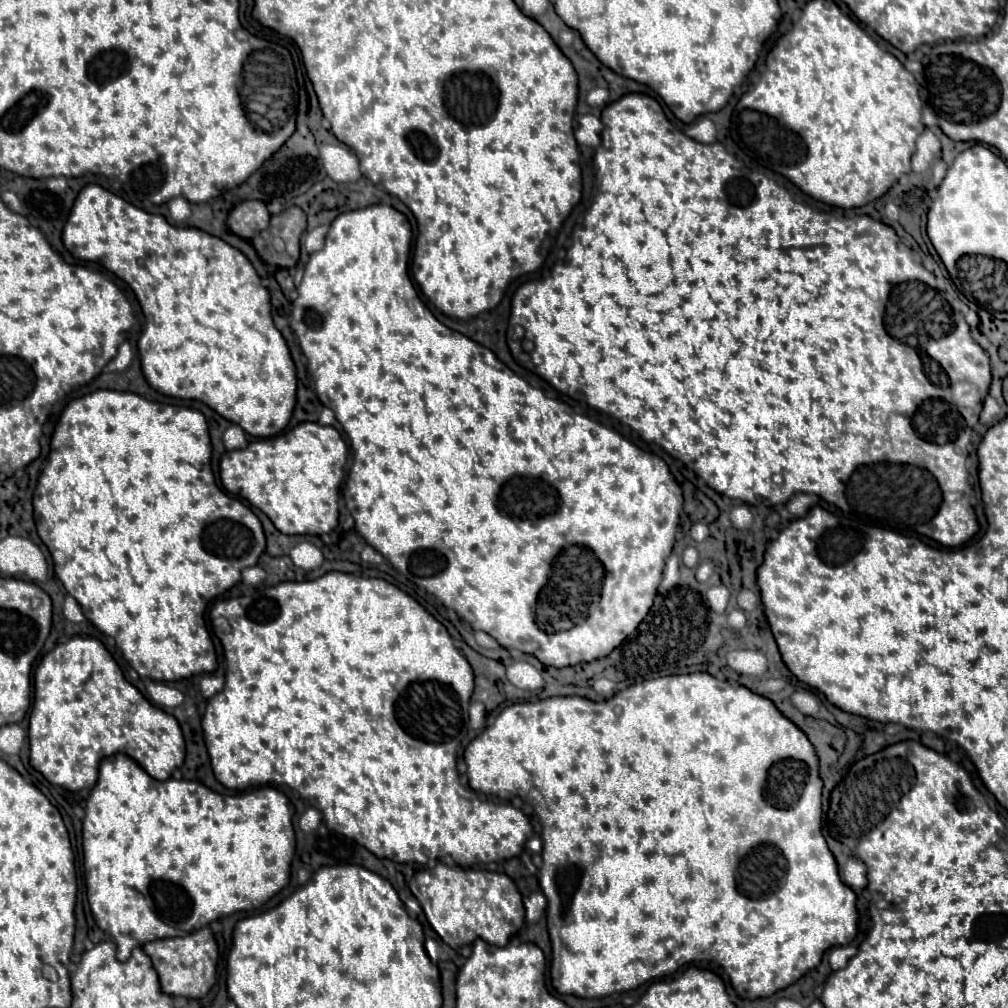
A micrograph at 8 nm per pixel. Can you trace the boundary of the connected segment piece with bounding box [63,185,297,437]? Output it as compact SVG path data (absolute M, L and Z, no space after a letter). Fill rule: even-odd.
M87 185L75 199L63 229L67 251L83 261L101 263L135 291L147 319L137 347L145 379L163 395L197 399L253 437L281 433L297 401L297 375L285 337L273 323L271 295L251 261L235 247L195 227L175 227L163 215L147 213L101 185Z

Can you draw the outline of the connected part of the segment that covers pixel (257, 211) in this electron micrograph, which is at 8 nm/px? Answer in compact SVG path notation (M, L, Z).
M243 201L229 213L227 225L235 235L243 239L251 239L259 231L267 229L269 217L271 215L263 201Z

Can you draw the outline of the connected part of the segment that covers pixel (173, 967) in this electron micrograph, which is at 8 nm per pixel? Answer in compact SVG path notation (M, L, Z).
M209 927L193 931L185 937L169 937L169 939L157 939L143 945L143 951L151 957L155 971L159 973L161 989L167 995L183 995L189 999L201 999L209 993L209 989L215 983L215 963L217 963L217 941L213 937L213 931Z

